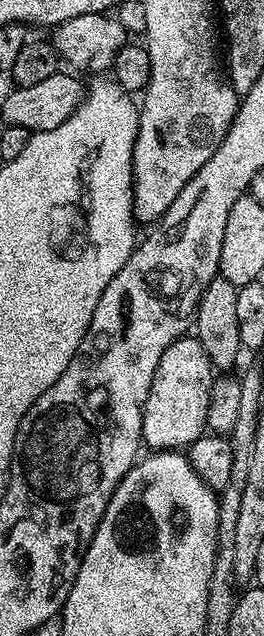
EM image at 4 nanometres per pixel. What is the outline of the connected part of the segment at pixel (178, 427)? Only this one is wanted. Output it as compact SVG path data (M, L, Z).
M184 335L165 347L165 355L161 355L149 387L149 399L143 404L142 444L151 451L183 451L204 436L212 380L211 357L205 355L198 337Z

